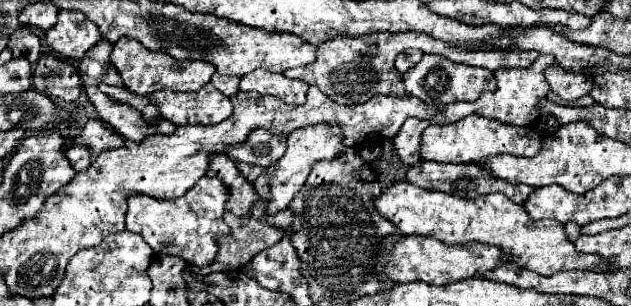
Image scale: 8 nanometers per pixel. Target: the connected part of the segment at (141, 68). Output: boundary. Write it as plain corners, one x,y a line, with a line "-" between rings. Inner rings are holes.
119,38
113,44
113,52
111,52
111,62
115,64
117,72
121,74
125,86
135,92
135,94
151,94
155,90
175,90
175,92
195,92
201,86
205,86
211,78
211,74
215,72
215,66
211,66
209,62
203,60
175,60
171,58
167,52
153,52
147,50
145,46
141,46
137,40
131,38

